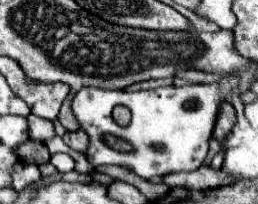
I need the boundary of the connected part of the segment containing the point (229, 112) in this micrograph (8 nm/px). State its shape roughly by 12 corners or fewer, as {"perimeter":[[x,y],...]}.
{"perimeter":[[222,102],[218,110],[214,136],[222,142],[236,122],[230,102]]}

